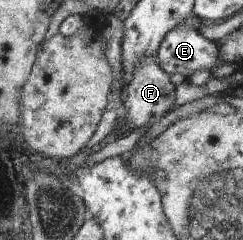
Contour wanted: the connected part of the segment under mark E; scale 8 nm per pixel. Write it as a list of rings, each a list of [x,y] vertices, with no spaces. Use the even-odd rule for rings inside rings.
[[[182,24],[169,32],[156,57],[169,75],[180,72],[186,78],[199,70],[211,71],[216,65],[222,64],[220,44],[207,40],[207,37],[193,26]]]

